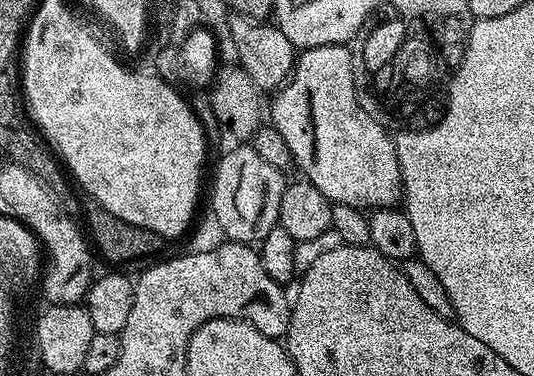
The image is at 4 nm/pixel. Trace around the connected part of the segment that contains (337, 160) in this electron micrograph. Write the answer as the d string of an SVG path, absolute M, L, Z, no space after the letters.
M321 45L308 47L298 56L291 78L269 99L269 123L285 137L294 166L303 170L302 178L311 183L332 204L353 205L360 209L378 209L396 206L403 198L401 165L397 165L395 140L388 128L373 118L359 104L355 92L350 46Z

